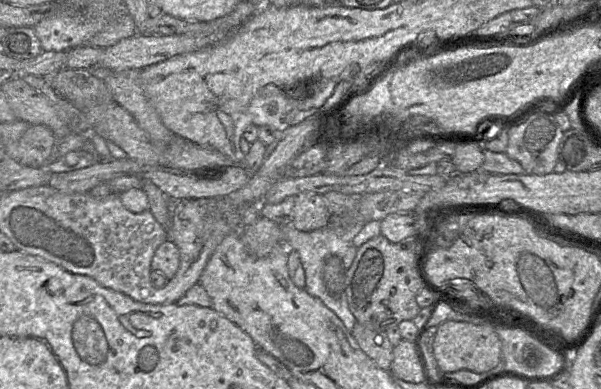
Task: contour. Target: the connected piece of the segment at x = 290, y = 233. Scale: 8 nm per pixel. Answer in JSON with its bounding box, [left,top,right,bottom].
[280,224,365,331]

